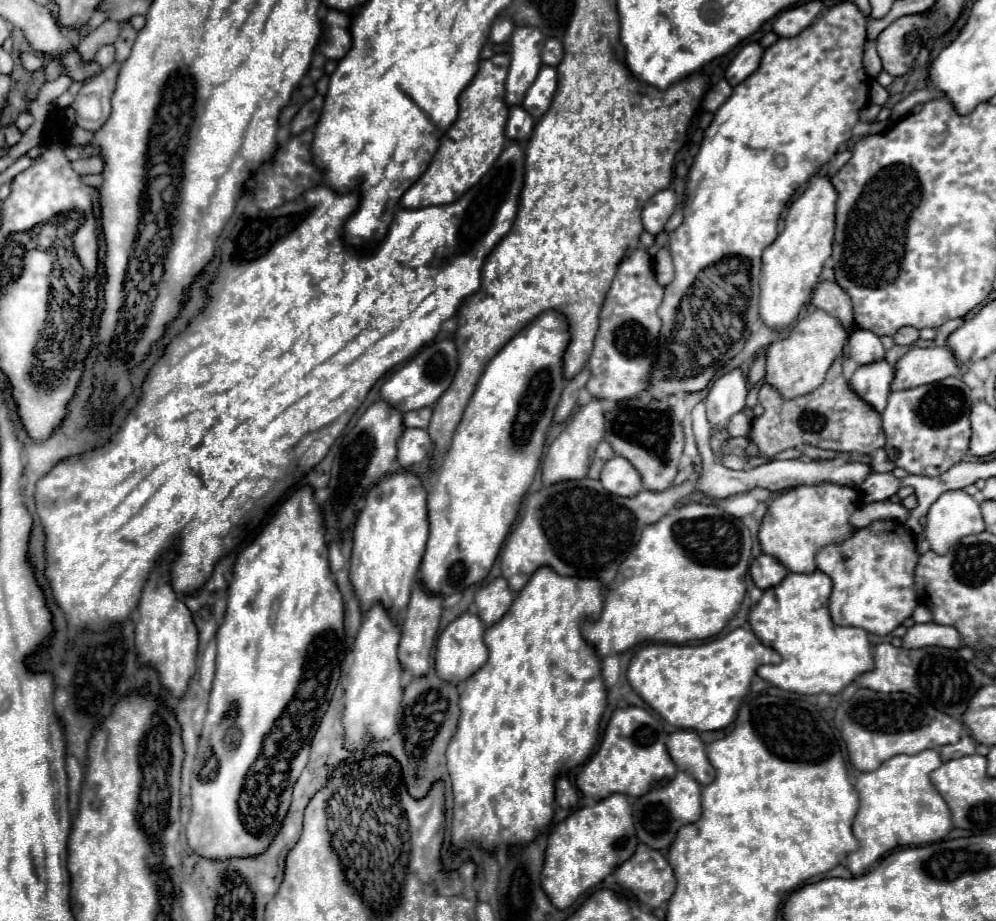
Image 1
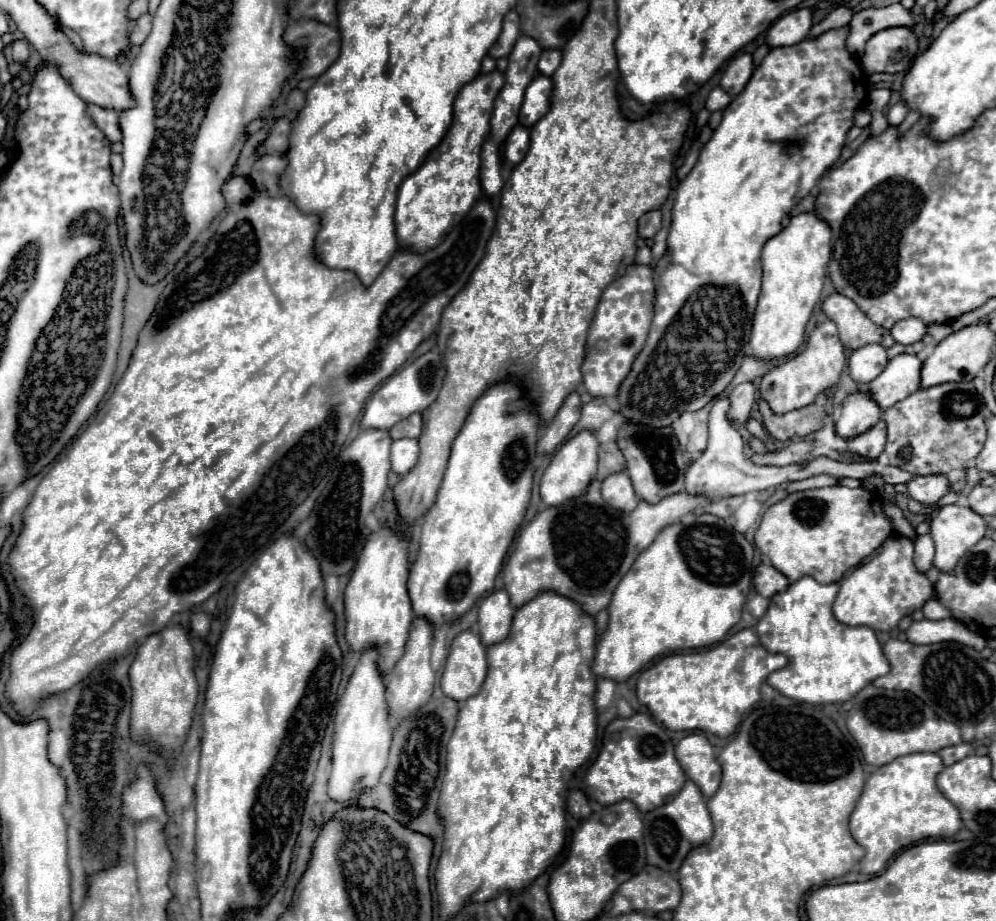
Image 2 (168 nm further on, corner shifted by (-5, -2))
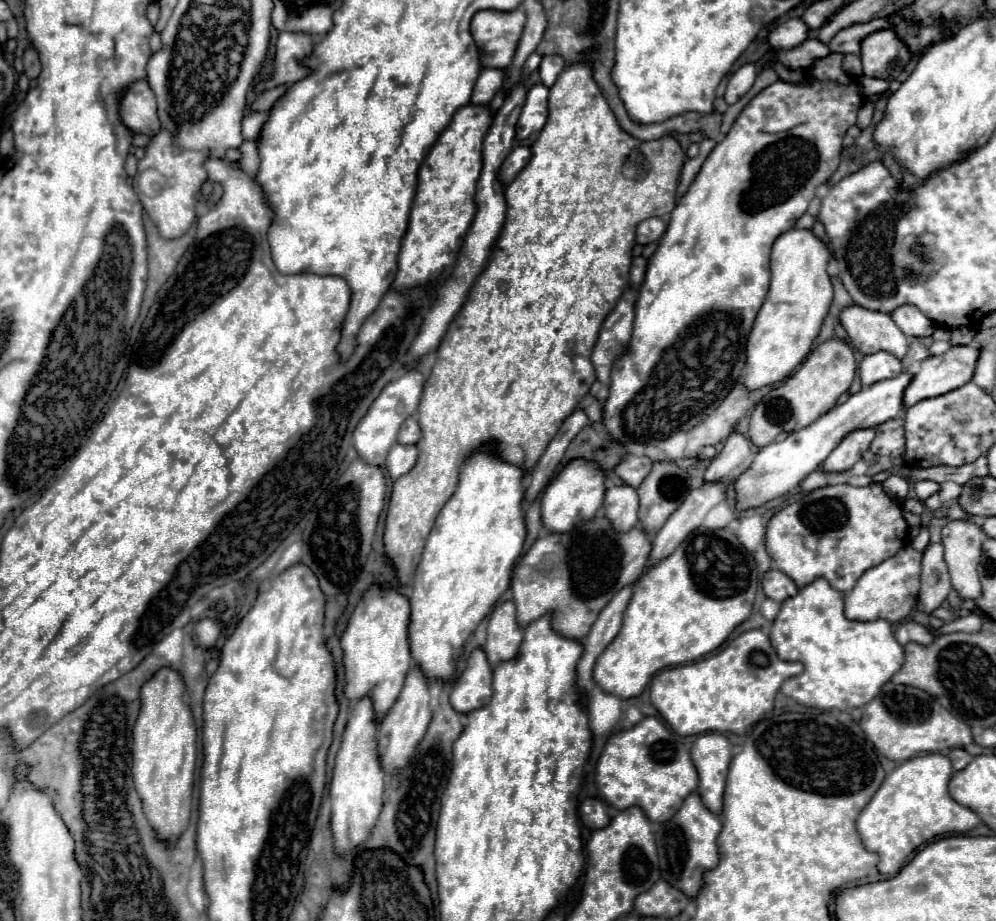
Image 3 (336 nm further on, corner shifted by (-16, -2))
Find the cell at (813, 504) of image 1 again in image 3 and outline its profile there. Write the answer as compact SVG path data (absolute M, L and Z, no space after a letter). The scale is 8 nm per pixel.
M826 485L790 503L768 521L766 551L772 557L776 569L784 571L798 587L806 587L816 577L824 577L834 589L846 593L856 585L856 579L860 579L864 571L880 565L884 559L892 557L900 547L904 547L906 537L908 523L902 517L902 507L886 495L882 485Z

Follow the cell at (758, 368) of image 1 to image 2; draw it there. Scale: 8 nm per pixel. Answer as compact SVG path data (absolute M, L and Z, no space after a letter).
M741 383L737 385L731 395L729 395L729 411L727 411L727 419L731 423L735 423L735 427L747 423L751 407L757 399L757 391L753 387L753 383Z

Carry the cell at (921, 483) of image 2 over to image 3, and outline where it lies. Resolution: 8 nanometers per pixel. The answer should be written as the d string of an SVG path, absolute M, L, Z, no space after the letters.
M918 481L916 487L914 487L914 491L916 491L916 497L920 501L926 501L930 495L934 495L934 493L940 491L940 485L934 483L934 481Z

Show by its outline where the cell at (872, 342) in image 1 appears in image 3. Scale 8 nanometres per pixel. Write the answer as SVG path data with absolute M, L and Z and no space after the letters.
M878 351L872 355L866 355L860 363L860 379L862 385L872 385L882 379L892 379L902 371L900 359L896 359L888 351Z

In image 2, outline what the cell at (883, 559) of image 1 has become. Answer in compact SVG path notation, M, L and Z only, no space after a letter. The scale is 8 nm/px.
M891 535L875 559L855 567L849 577L839 583L833 615L845 625L867 625L875 631L893 631L903 615L921 609L931 595L931 581L913 565L913 541L903 535Z

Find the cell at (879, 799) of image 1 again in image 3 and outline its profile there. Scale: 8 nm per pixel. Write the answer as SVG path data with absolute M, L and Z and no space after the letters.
M928 753L928 755L920 755L920 757L914 757L914 759L908 759L904 761L902 765L898 765L890 775L886 775L884 783L880 785L880 789L876 791L876 795L870 799L870 803L864 807L864 811L860 813L858 821L856 821L856 827L858 827L858 833L862 837L862 843L868 851L874 851L878 853L880 857L880 863L878 863L878 871L882 875L890 875L894 877L900 867L906 863L908 855L918 849L922 843L938 837L938 835L944 835L944 833L966 833L970 829L974 829L980 819L974 811L970 811L968 807L956 803L950 793L948 793L948 781L952 777L952 763L946 755L942 753Z

